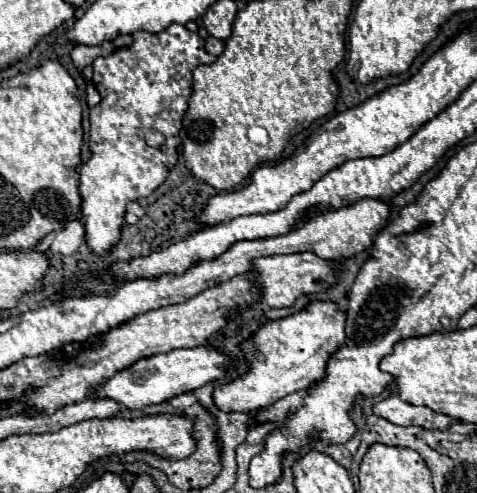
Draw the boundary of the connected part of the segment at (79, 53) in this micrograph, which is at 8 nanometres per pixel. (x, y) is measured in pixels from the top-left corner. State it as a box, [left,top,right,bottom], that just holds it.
[71,44,105,70]

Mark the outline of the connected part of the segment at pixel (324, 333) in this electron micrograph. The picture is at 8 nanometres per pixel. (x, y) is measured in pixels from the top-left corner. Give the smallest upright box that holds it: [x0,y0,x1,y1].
[213,302,345,412]

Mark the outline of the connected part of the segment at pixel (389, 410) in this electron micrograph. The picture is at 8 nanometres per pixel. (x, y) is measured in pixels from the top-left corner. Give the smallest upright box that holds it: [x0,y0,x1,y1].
[373,396,453,430]

